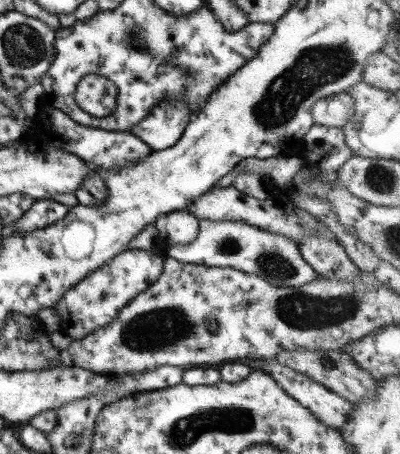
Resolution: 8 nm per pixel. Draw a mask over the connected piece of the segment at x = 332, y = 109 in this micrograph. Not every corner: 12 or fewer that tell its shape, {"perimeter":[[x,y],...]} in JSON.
{"perimeter":[[347,92],[327,95],[310,108],[314,123],[343,127],[353,112]]}

